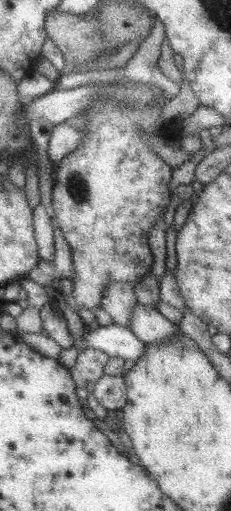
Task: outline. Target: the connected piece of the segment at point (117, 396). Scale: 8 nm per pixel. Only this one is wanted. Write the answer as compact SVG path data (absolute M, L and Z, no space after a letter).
M103 374L97 382L90 385L89 396L110 413L122 410L126 403L126 386L123 377Z

